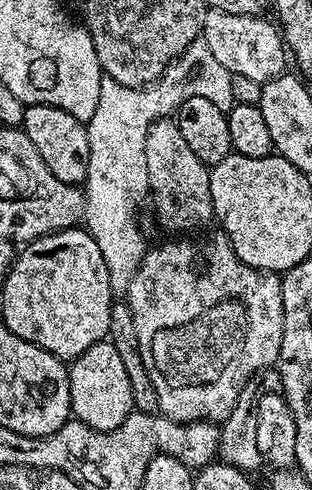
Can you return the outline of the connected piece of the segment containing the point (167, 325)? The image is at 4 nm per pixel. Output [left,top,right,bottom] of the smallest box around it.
[126,231,284,424]

